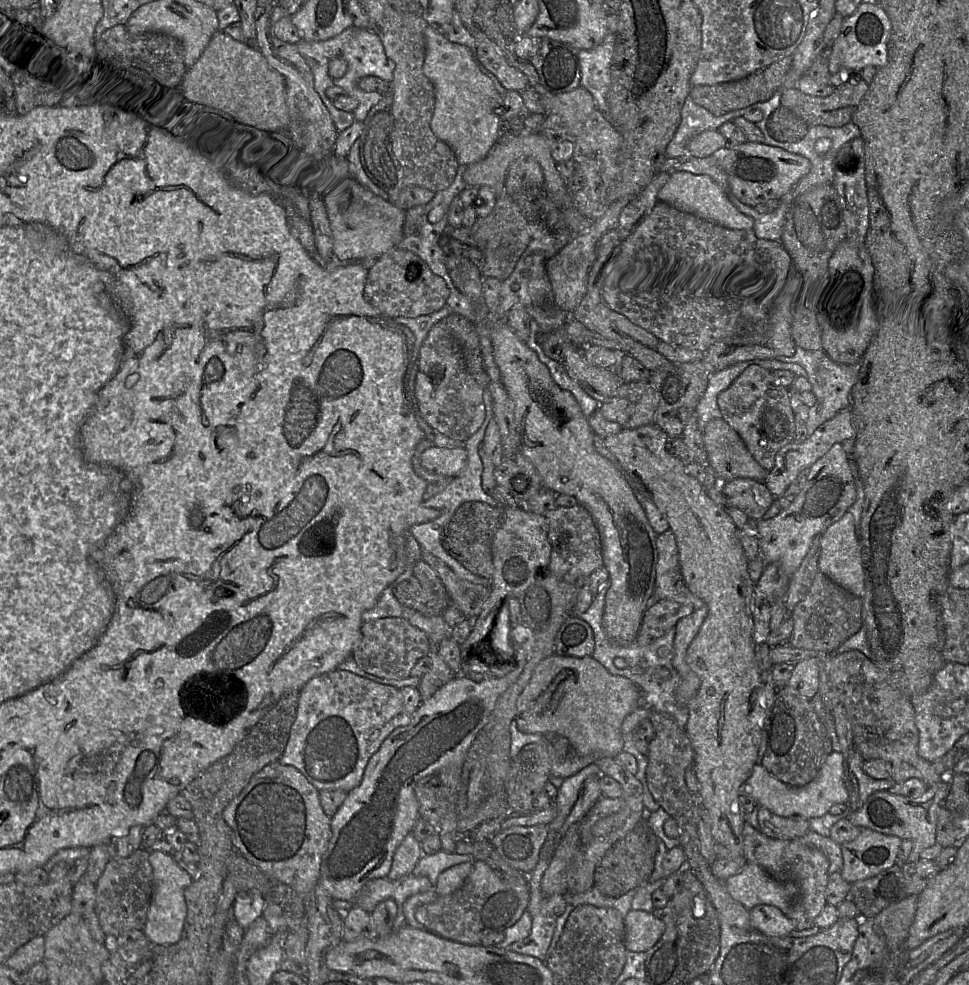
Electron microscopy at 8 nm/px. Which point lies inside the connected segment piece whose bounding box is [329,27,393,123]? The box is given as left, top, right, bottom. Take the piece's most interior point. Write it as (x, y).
(364, 54)

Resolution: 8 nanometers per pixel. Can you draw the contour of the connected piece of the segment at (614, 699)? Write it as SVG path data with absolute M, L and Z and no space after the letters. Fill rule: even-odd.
M555 654L535 667L517 700L514 721L524 733L566 737L578 755L616 758L623 751L623 721L642 705L641 691L636 684L611 674L592 656L577 658Z

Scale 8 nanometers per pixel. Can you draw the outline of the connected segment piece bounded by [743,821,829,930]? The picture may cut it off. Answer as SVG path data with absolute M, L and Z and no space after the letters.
M746 821L743 827L744 856L748 862L762 867L771 877L778 881L793 881L799 886L800 895L790 912L786 914L795 924L797 930L806 930L815 926L815 919L826 902L826 887L829 877L829 860L819 849L800 845L795 840L770 838L753 828Z

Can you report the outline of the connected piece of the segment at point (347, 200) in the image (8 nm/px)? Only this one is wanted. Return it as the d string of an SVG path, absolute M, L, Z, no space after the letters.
M354 185L330 186L327 216L333 239L333 257L339 261L380 258L401 242L405 214L406 211L389 201L368 195Z

